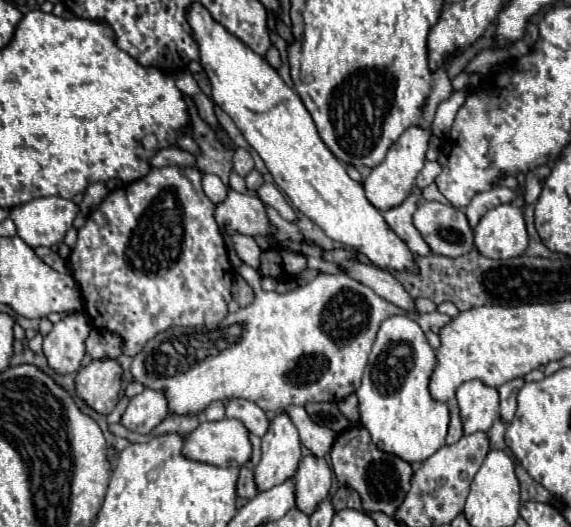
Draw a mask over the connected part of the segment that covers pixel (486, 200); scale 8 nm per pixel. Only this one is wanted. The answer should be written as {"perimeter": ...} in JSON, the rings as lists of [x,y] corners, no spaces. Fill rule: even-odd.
{"perimeter":[[[497,185],[495,189],[483,191],[479,195],[475,195],[475,199],[471,199],[471,203],[467,205],[467,219],[471,223],[471,227],[475,227],[475,223],[491,209],[503,203],[511,203],[515,201],[519,195],[523,195],[523,189],[509,189],[505,185]]]}

